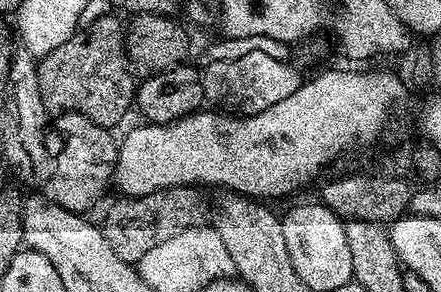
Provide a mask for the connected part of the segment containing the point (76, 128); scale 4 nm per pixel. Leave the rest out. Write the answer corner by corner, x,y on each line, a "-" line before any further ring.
61,113
54,118
55,129
63,136
63,146
59,154
53,157
53,173
58,179
52,180
49,185
50,200
69,211
83,215
87,208
112,184
115,175
115,160
119,158
116,138
112,130
93,123
80,113

